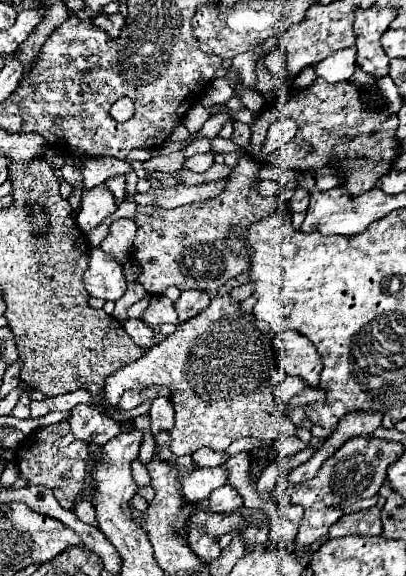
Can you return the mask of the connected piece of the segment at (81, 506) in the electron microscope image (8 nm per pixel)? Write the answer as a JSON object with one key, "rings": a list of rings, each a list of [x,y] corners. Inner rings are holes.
{"rings":[[[80,499],[78,505],[74,505],[74,513],[76,513],[84,523],[94,525],[94,527],[98,525],[98,523],[96,523],[96,511],[94,511],[94,505],[92,505],[90,501]]]}

